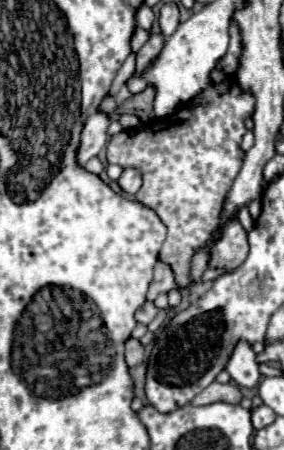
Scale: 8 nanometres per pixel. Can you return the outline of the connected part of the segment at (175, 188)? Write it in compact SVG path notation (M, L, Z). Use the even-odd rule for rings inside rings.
M230 21L230 45L226 55L216 63L216 67L210 73L210 85L200 91L190 105L178 109L170 117L164 119L154 119L138 129L128 129L120 131L118 135L110 137L108 149L106 149L106 159L108 163L116 163L120 167L134 167L142 173L142 187L136 193L136 201L152 209L160 221L168 229L168 237L162 245L162 255L158 251L158 259L166 265L170 265L178 289L184 289L190 285L190 261L192 255L198 249L210 249L210 269L222 269L226 273L238 269L242 261L248 257L248 233L240 225L238 217L222 221L222 205L226 201L226 193L232 187L234 177L238 175L242 161L244 161L244 151L240 149L242 137L246 133L244 121L252 117L254 113L254 95L248 91L242 91L236 81L236 71L240 65L240 55L242 55L242 35L236 25L236 21ZM220 231L220 237L212 241L212 235Z

